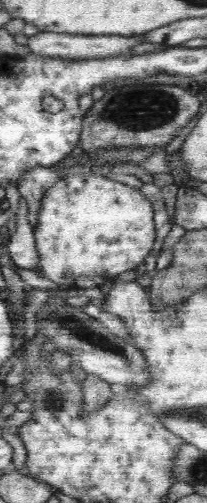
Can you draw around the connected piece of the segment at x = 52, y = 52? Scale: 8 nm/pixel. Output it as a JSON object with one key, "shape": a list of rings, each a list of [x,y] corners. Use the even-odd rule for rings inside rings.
{"shape":[[[40,32],[33,35],[27,46],[32,54],[66,59],[96,59],[120,55],[126,49],[142,43],[140,37],[122,35],[66,35],[66,33]]]}

